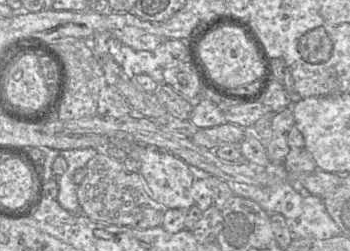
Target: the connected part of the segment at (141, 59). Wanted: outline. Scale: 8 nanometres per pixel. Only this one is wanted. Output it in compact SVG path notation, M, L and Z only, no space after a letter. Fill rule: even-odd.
M111 39L110 56L127 74L147 74L158 84L165 84L164 68L158 64L153 52L136 51L117 39Z

